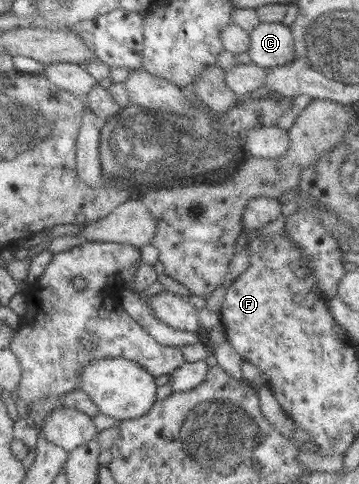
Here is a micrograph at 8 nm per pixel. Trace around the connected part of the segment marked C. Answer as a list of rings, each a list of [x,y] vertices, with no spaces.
[[[258,23],[250,32],[248,54],[256,66],[270,69],[294,58],[290,27],[280,23]]]

